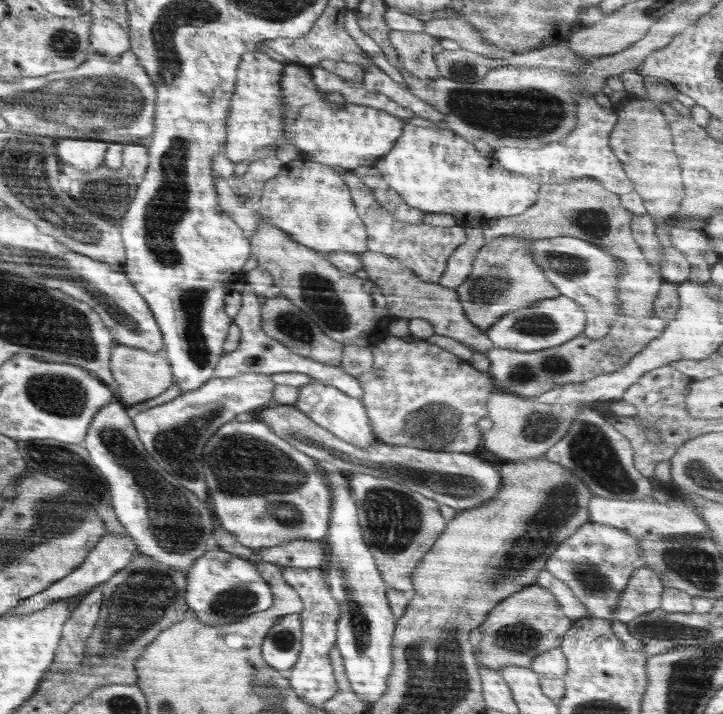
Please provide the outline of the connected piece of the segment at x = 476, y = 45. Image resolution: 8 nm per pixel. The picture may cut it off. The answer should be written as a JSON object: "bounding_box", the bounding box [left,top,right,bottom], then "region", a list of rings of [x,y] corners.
{"bounding_box":[423,16,506,64],"region":[[[455,16],[436,18],[423,23],[423,31],[426,34],[439,39],[449,38],[455,40],[462,49],[483,54],[496,64],[504,62],[504,58],[506,58],[503,50],[494,48],[493,44],[492,46],[486,44],[486,41],[478,36],[479,32],[465,18],[456,18]]]}

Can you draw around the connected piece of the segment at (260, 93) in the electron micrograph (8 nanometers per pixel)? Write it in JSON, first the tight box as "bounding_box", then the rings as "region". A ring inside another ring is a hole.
{"bounding_box":[223,51,284,167],"region":[[[252,51],[241,56],[237,68],[235,91],[231,98],[228,119],[226,119],[226,139],[223,154],[243,167],[262,147],[274,145],[282,138],[284,126],[280,124],[281,74],[283,64],[260,51]]]}

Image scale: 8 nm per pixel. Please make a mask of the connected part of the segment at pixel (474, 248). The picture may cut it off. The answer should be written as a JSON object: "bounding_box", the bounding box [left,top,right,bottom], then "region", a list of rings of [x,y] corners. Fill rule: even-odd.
{"bounding_box":[438,226,486,289],"region":[[[474,226],[464,227],[466,238],[458,250],[448,258],[444,274],[440,277],[438,284],[456,289],[468,278],[476,254],[486,243],[482,232],[483,230],[476,230]]]}

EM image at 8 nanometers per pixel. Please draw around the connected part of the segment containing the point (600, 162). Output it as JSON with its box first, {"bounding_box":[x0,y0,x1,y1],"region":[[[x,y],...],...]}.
{"bounding_box":[498,95,634,196],"region":[[[578,95],[575,100],[576,128],[560,139],[556,144],[546,144],[544,150],[526,150],[526,148],[500,148],[498,162],[508,168],[508,172],[518,172],[524,176],[530,176],[536,182],[542,184],[566,184],[573,179],[598,180],[609,192],[620,196],[632,193],[634,184],[624,174],[623,164],[612,153],[608,139],[616,125],[618,116],[614,110],[606,112],[604,108],[594,99]]]}

